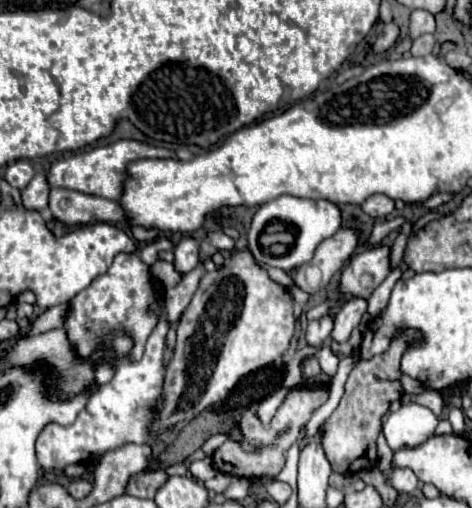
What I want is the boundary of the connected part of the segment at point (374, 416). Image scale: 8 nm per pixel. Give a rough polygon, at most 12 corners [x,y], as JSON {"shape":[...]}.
{"shape":[[404,328],[392,346],[360,360],[322,424],[326,456],[340,474],[378,462],[382,416],[396,380],[380,380],[402,352],[422,342]]}

